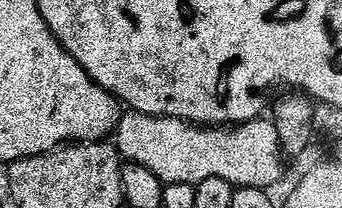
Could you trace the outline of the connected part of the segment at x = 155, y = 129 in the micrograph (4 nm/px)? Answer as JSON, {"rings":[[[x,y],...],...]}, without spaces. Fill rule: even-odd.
{"rings":[[[128,110],[120,114],[119,126],[113,132],[113,144],[126,162],[145,165],[145,169],[154,173],[164,185],[197,185],[201,181],[209,181],[209,177],[220,177],[236,188],[267,191],[280,181],[285,162],[277,127],[265,117],[244,124],[200,127],[180,119]]]}

